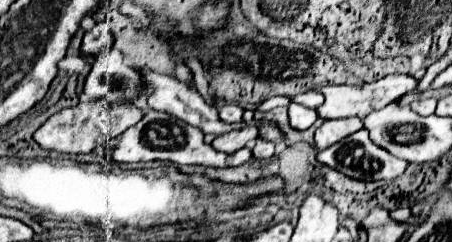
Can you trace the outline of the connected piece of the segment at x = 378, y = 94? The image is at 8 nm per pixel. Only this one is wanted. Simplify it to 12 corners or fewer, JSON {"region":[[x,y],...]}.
{"region":[[409,74],[325,86],[321,118],[365,118],[417,88]]}

